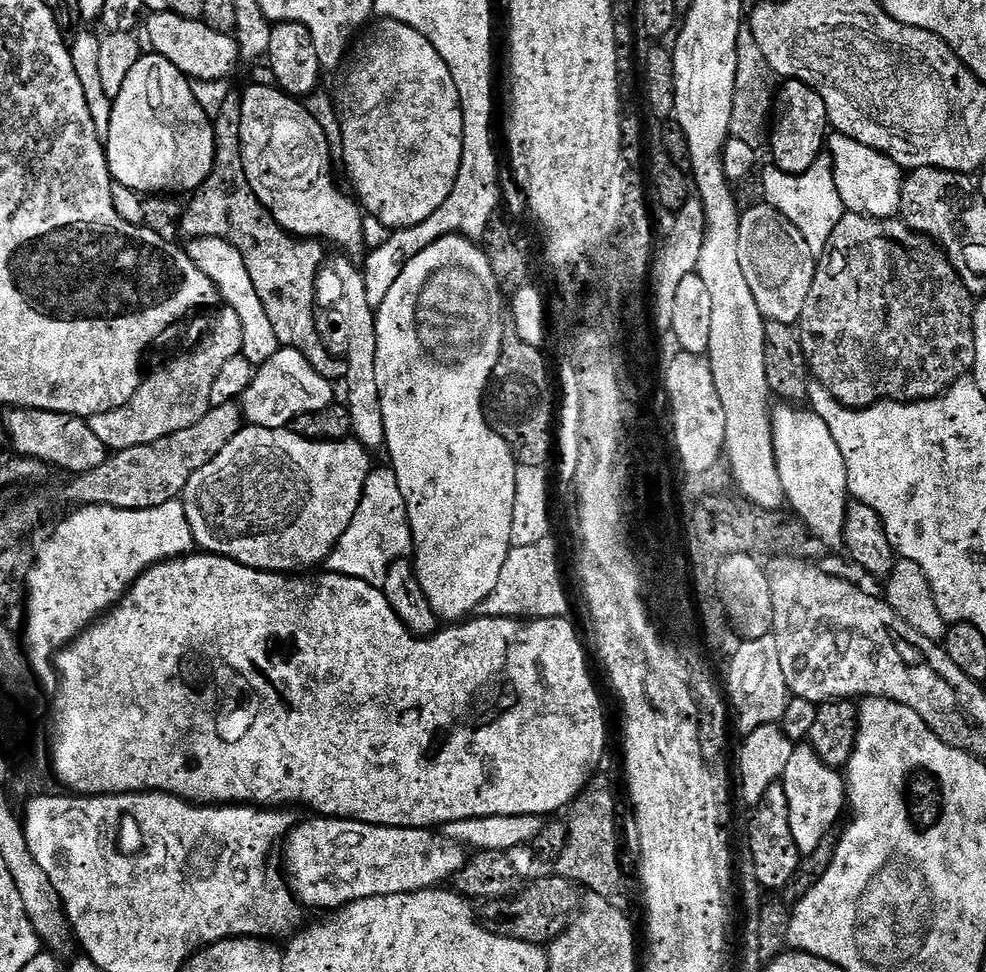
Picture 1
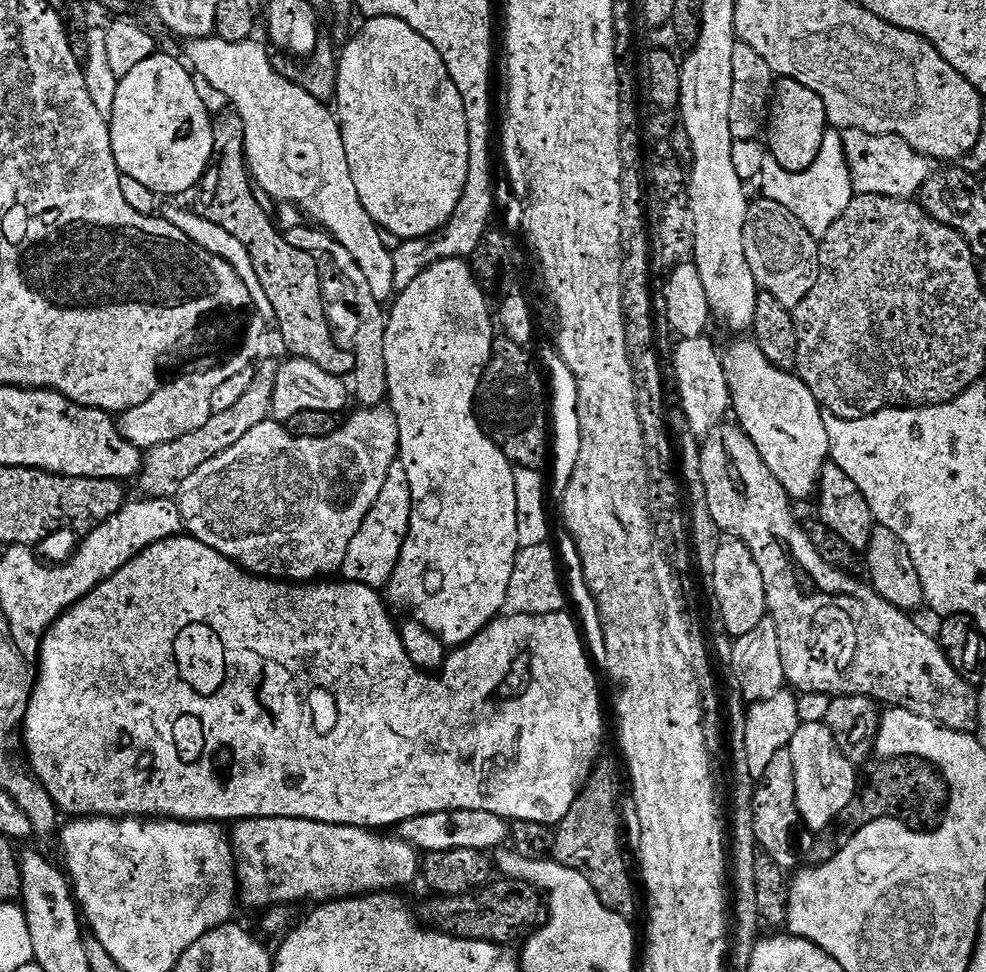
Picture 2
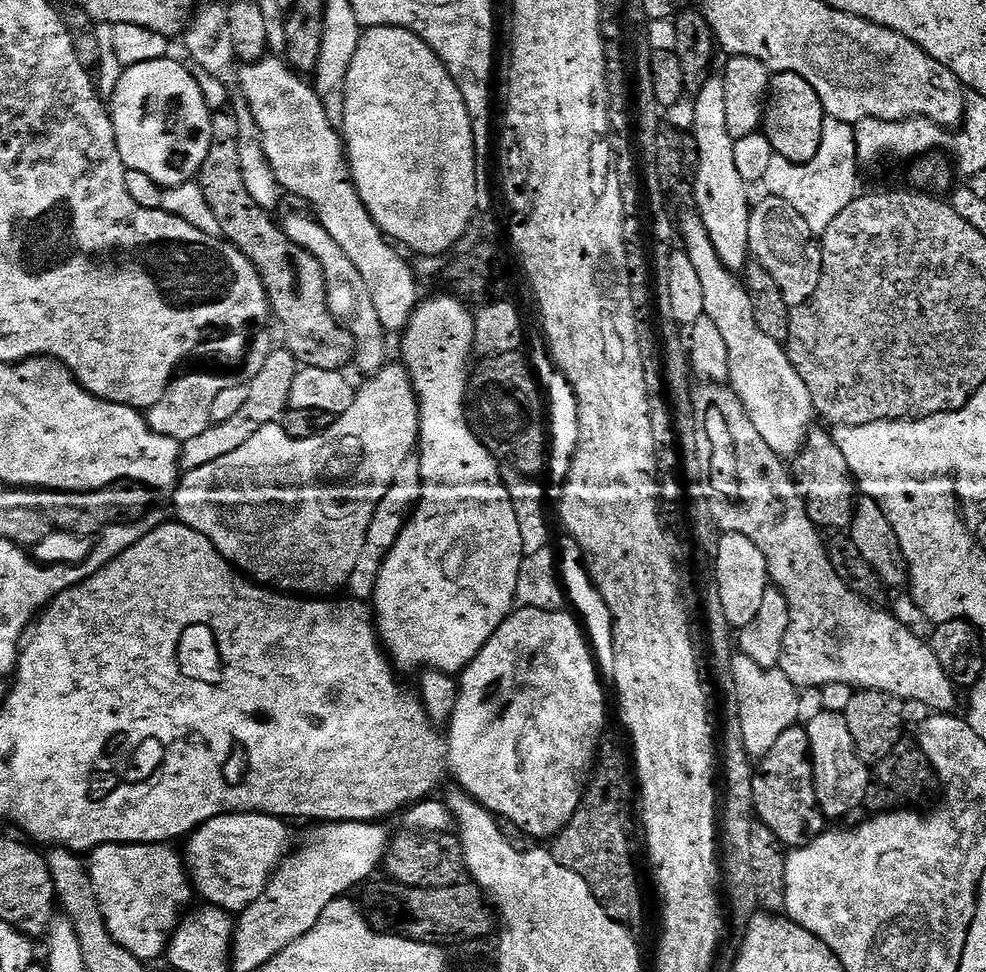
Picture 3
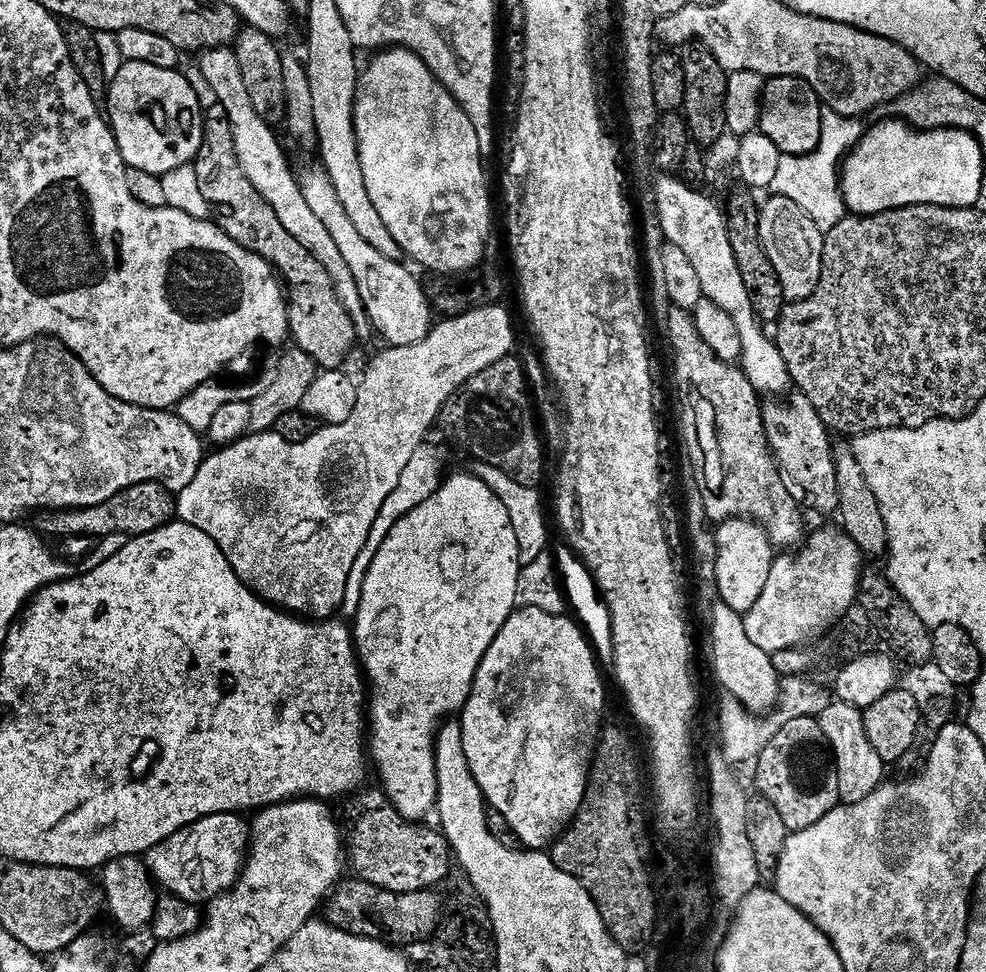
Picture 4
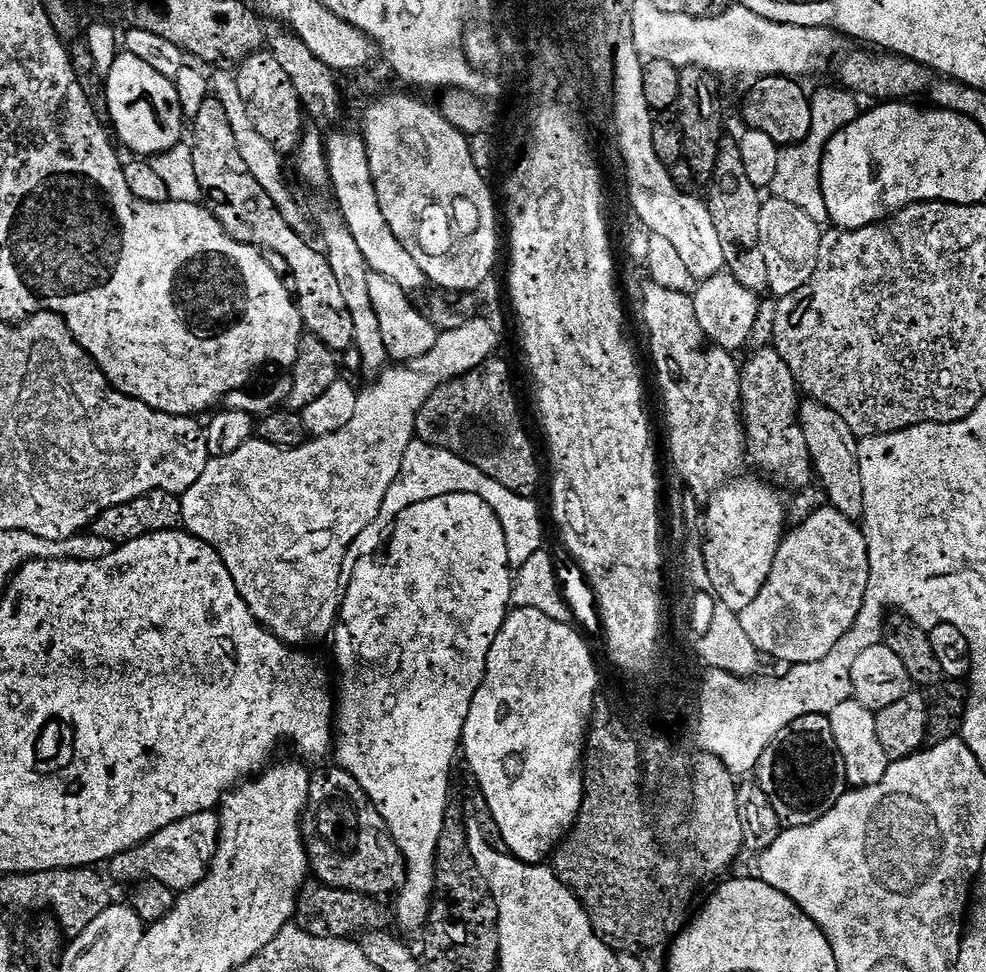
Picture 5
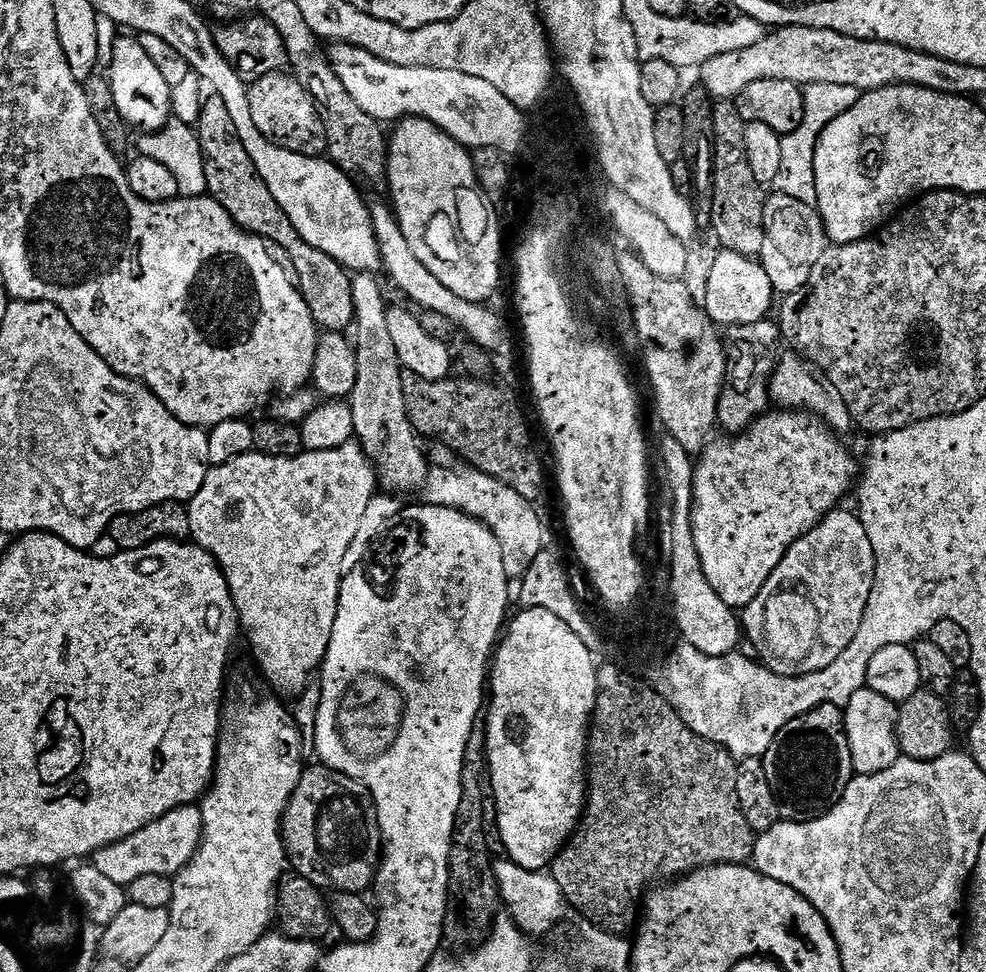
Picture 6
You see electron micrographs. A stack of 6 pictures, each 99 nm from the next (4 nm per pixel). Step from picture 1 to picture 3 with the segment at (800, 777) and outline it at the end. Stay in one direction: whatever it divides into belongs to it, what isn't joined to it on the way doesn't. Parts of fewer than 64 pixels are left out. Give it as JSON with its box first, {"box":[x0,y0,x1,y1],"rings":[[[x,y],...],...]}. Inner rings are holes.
{"box":[805,711,870,821],"rings":[[[817,711],[817,715],[805,725],[805,732],[808,740],[808,750],[810,761],[812,763],[812,786],[816,791],[816,804],[820,807],[820,813],[825,821],[840,820],[851,817],[853,810],[859,804],[864,803],[866,794],[870,790],[870,768],[869,765],[862,763],[859,756],[856,755],[856,747],[852,739],[849,738],[849,727],[843,715],[839,712]]]}

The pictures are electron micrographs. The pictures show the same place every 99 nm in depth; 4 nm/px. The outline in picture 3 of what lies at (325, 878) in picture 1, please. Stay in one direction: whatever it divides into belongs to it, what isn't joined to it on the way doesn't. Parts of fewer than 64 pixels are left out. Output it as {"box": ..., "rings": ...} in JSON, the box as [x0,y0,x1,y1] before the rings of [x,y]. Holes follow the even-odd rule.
{"box":[184,812,289,914],"rings":[[[235,812],[229,816],[220,815],[208,819],[200,828],[191,833],[186,840],[184,862],[193,891],[202,896],[211,907],[220,908],[229,914],[239,914],[255,902],[266,890],[268,879],[284,863],[289,855],[288,828],[279,816],[266,816],[262,812]]]}

